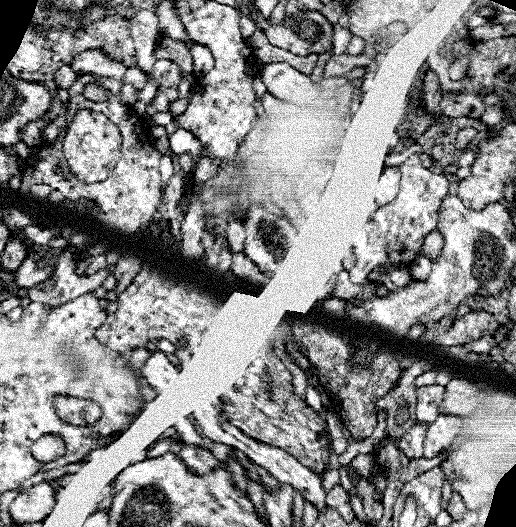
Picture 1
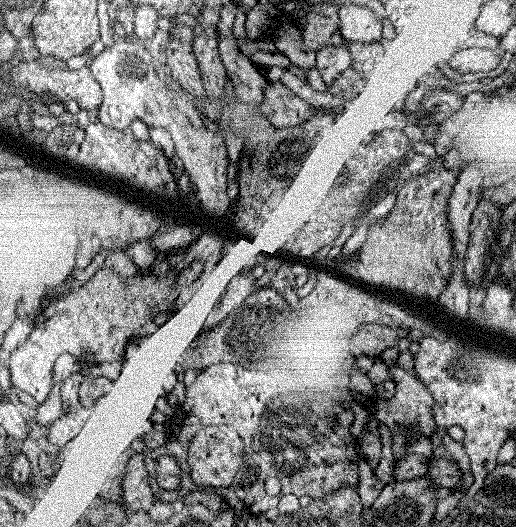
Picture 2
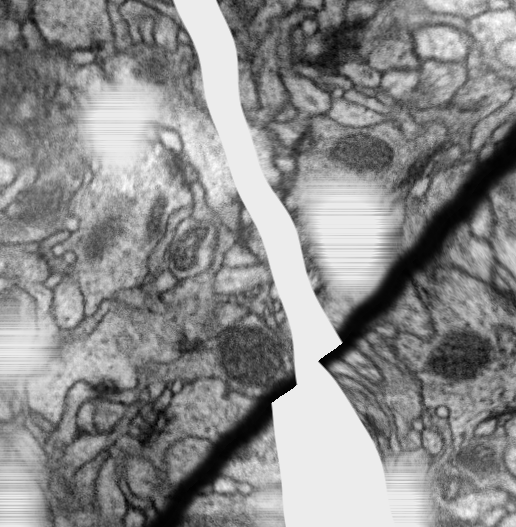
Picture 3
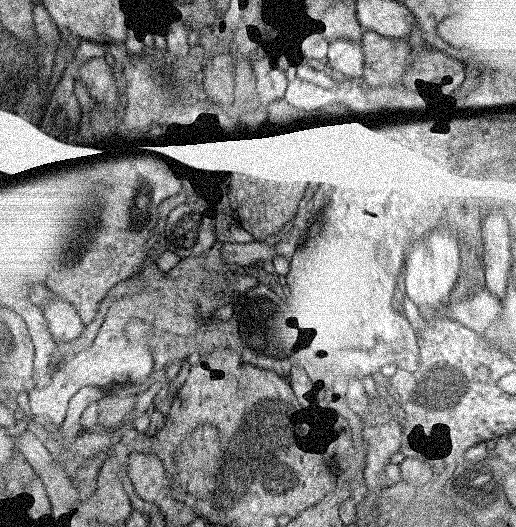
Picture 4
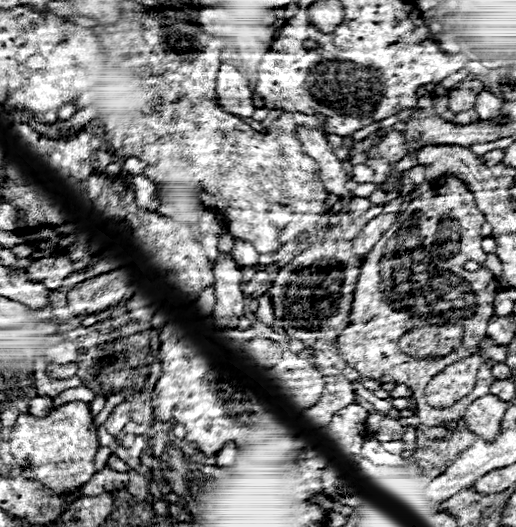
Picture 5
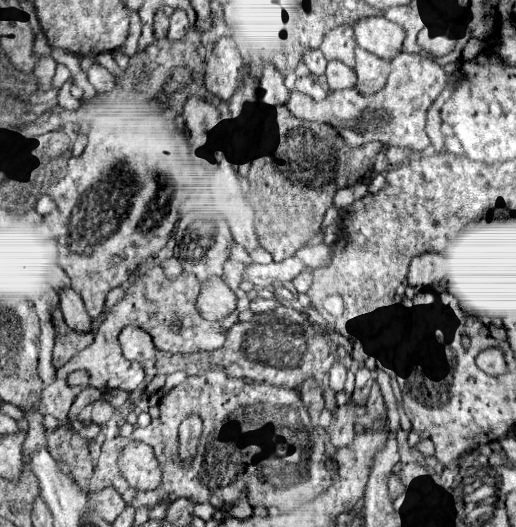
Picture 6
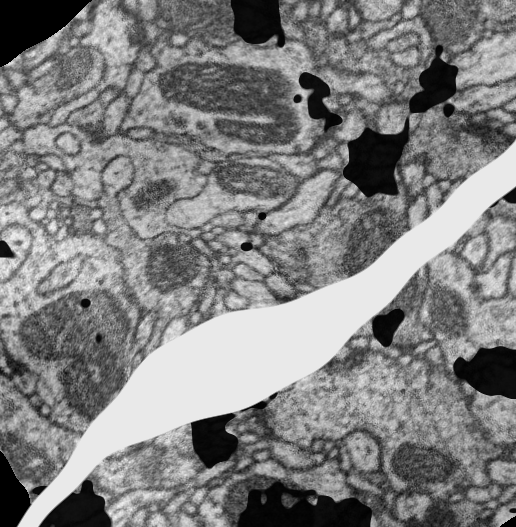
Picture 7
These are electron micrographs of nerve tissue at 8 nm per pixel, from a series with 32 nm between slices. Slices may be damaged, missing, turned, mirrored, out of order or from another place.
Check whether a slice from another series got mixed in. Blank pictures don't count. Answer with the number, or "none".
none

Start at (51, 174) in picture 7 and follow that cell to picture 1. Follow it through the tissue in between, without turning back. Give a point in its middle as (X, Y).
(168, 79)

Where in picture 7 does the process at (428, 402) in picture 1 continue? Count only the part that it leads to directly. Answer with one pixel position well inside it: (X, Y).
(474, 251)

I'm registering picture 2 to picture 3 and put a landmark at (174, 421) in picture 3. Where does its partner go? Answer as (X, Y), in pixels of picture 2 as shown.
(193, 414)

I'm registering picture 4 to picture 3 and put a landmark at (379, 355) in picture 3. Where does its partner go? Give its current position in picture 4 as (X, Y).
(376, 391)

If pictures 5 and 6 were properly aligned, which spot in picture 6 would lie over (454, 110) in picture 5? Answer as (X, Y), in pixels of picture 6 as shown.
(402, 472)

